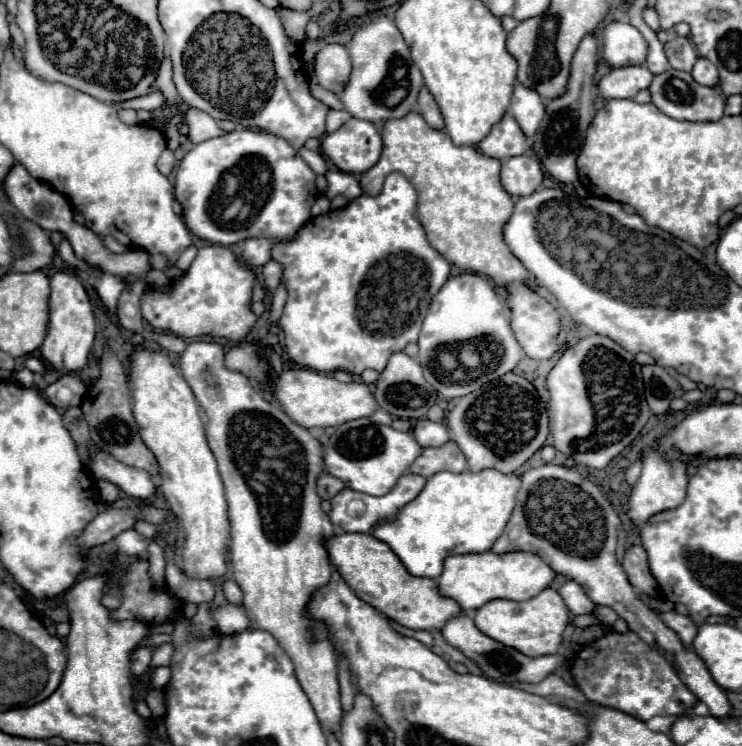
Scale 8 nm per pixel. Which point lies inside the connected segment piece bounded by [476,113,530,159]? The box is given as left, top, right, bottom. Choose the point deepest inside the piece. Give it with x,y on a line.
505,138

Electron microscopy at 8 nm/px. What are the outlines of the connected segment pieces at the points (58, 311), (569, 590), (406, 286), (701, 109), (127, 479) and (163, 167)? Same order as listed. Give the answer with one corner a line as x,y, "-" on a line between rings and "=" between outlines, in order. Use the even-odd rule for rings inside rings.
56,273
50,279
50,323
48,323
48,335
40,347
42,359
52,369
60,369
64,373
76,373
80,371
90,355
90,349
94,345
96,335
96,317
94,307
90,303
90,297
82,285
82,281
76,275
70,273
=
576,581
564,583
558,589
558,593
562,595
562,599
568,605
568,609
572,611
572,615
586,615
586,613
594,611
594,603
590,601
590,597
584,593
584,589
=
390,173
378,195
360,195
346,207
312,217
294,239
278,241
274,255
284,265
288,301
280,317
286,351
298,365
316,371
344,369
360,375
364,369
382,371
392,353
418,339
430,299
450,277
450,263
428,245
422,223
416,219
416,191
402,173
=
668,69
662,75
654,77
654,83
650,85
652,93
652,103
666,113
672,119
678,121
718,121
724,115
724,105
726,97
720,93
718,87
704,87
692,79
690,73
686,71
676,71
=
96,451
94,457
88,461
88,465
96,479
106,479
106,481
114,483
130,497
144,499
144,497
150,497
156,489
150,473
130,467
130,465
124,465
106,451
=
164,149
164,153
158,159
158,169
162,171
162,175
170,175
170,171
174,169
174,163
176,163
174,153
170,149

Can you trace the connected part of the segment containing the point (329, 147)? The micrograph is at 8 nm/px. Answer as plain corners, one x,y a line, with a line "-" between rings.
350,119
322,139
324,155
344,173
364,173
380,159
382,137
372,121

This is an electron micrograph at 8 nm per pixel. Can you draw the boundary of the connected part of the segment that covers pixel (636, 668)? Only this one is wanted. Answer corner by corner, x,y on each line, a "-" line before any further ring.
610,631
594,643
576,653
572,665
572,677
576,687
594,703
624,711
640,721
648,721
656,715
682,715
696,705
696,695
682,683
672,663
646,645
632,631

